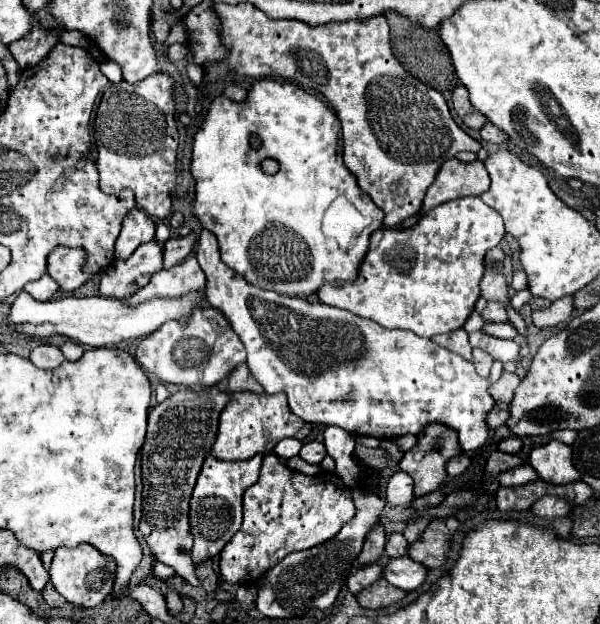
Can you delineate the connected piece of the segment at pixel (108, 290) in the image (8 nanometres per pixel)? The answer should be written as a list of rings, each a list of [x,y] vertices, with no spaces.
[[[147,242],[141,244],[131,258],[115,260],[107,270],[101,272],[99,296],[125,300],[133,296],[139,288],[149,284],[151,276],[163,268],[161,244]]]

